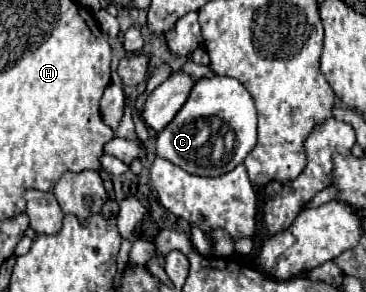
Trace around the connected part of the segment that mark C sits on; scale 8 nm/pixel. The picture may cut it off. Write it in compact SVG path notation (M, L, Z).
M213 77L213 79L199 79L187 103L175 115L175 119L157 135L157 157L167 159L179 165L183 171L191 175L205 175L205 177L219 177L233 171L243 159L251 153L257 143L257 109L249 95L249 91L231 77Z

